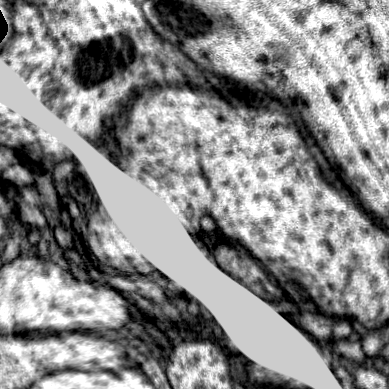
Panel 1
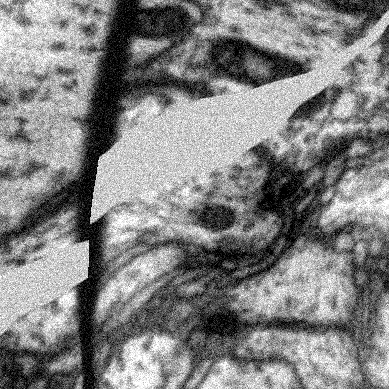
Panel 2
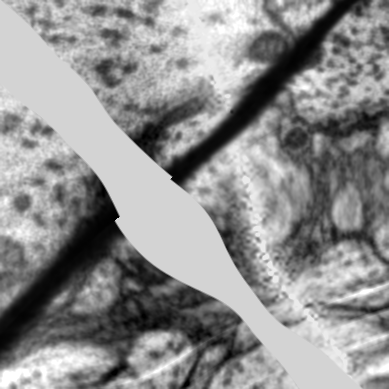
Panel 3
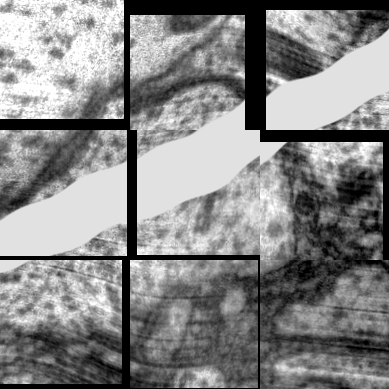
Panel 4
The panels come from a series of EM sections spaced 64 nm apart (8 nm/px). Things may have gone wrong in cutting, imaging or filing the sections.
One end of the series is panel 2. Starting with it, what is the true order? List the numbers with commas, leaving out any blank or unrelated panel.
2, 1, 4, 3

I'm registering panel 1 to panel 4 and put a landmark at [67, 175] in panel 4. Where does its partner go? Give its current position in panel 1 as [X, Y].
[319, 192]

